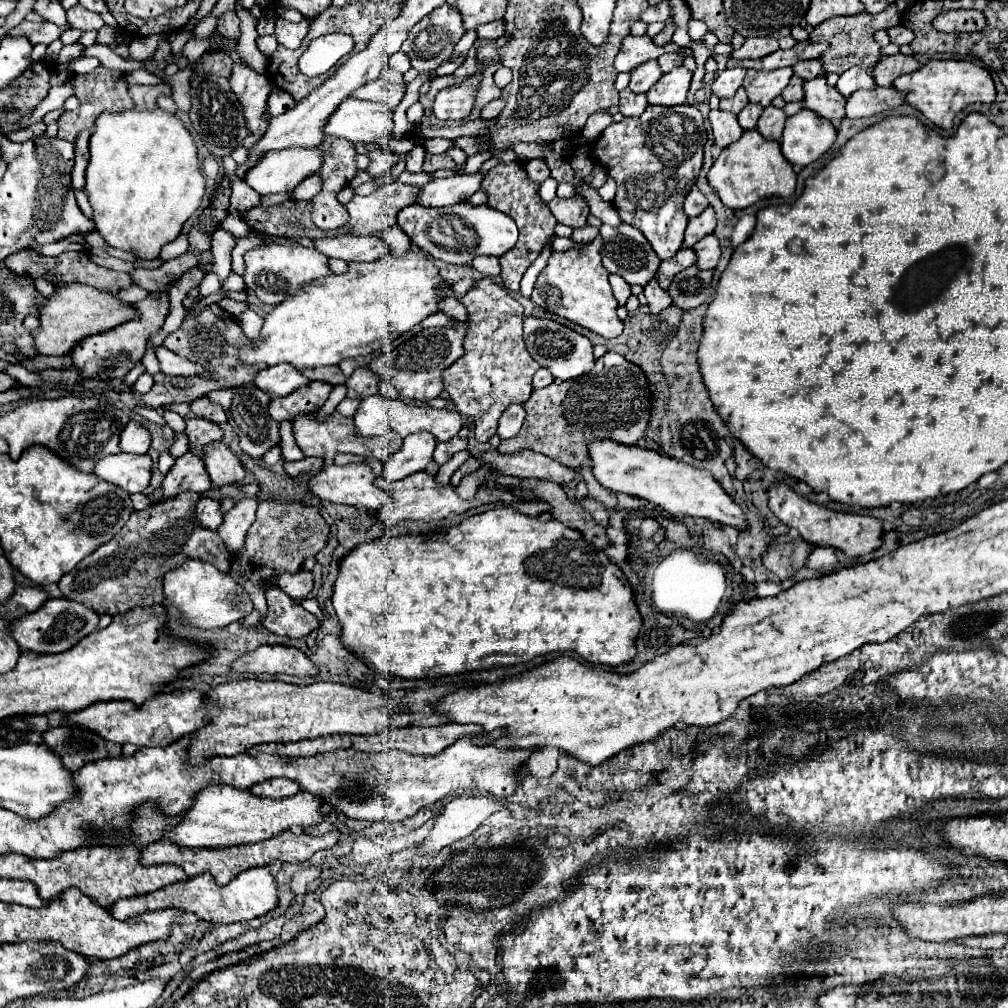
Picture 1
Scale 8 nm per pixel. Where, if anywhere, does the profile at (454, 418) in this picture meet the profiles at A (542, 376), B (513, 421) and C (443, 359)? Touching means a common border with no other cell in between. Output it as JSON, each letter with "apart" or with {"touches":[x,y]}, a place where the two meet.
{"A":"apart","B":"apart","C":{"touches":[412,401]}}

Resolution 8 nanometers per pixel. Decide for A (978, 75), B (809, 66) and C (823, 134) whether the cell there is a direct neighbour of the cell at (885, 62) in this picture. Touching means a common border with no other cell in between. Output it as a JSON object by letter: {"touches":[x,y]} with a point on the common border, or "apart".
{"A":{"touches":[903,74]},"B":"apart","C":"apart"}

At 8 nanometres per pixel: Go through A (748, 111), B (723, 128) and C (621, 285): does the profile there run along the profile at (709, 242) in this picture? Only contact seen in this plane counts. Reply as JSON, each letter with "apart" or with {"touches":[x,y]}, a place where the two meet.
{"A":"apart","B":"apart","C":"apart"}

